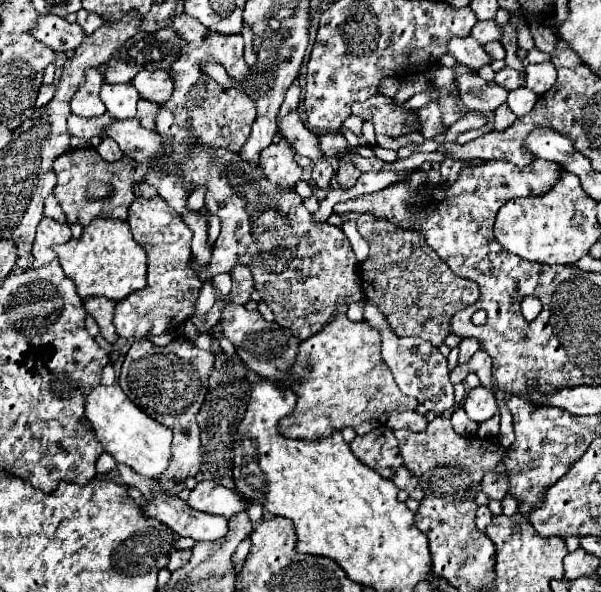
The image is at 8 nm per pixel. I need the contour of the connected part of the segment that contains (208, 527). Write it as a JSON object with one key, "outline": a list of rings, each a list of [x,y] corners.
{"outline":[[[157,494],[143,508],[143,514],[157,518],[179,536],[189,536],[193,540],[219,540],[227,534],[227,518],[191,510],[181,498],[167,498]]]}

